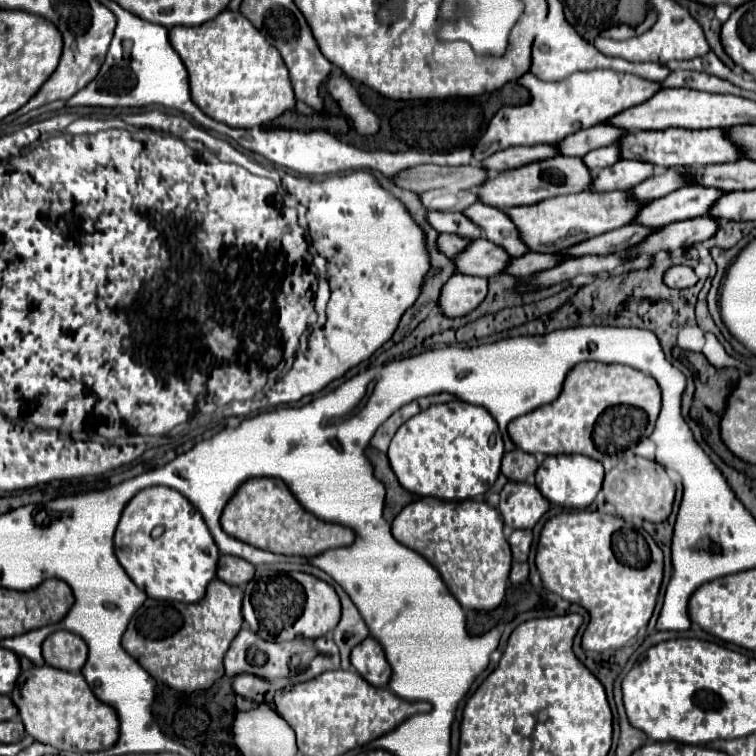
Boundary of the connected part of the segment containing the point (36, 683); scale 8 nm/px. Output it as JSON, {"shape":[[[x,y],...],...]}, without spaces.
{"shape":[[[33,666],[19,674],[11,700],[19,708],[27,734],[43,744],[55,744],[55,748],[83,754],[107,750],[117,742],[119,720],[115,730],[115,710],[93,694],[81,674],[71,674],[53,666]]]}

